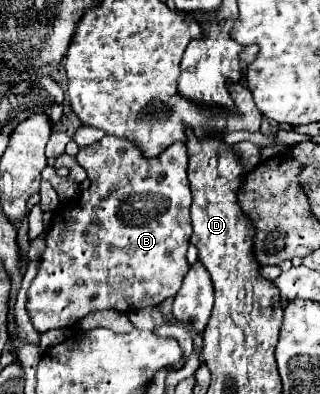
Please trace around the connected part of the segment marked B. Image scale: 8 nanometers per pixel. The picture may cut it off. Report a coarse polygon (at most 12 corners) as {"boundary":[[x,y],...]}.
{"boundary":[[184,143],[76,155],[26,293],[38,333],[176,295]]}

